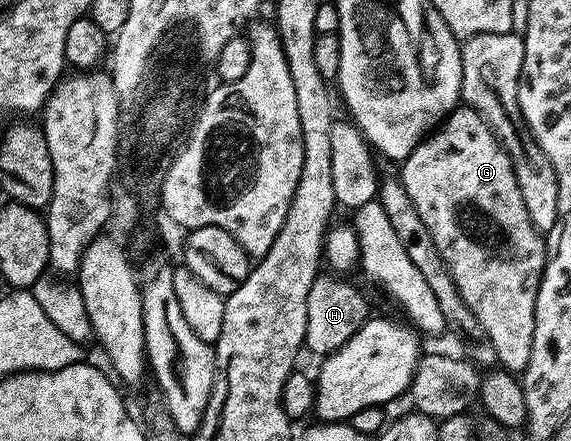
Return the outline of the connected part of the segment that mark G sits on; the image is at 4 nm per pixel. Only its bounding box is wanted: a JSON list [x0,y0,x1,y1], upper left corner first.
[401,106,549,374]

